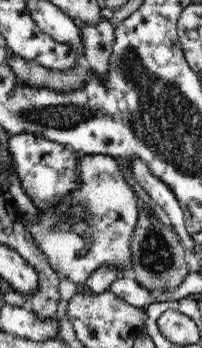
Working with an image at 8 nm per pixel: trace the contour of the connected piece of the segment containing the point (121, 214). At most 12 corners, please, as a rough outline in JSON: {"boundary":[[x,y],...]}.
{"boundary":[[82,154],[82,185],[27,224],[78,286],[131,276],[138,196],[112,156]]}

